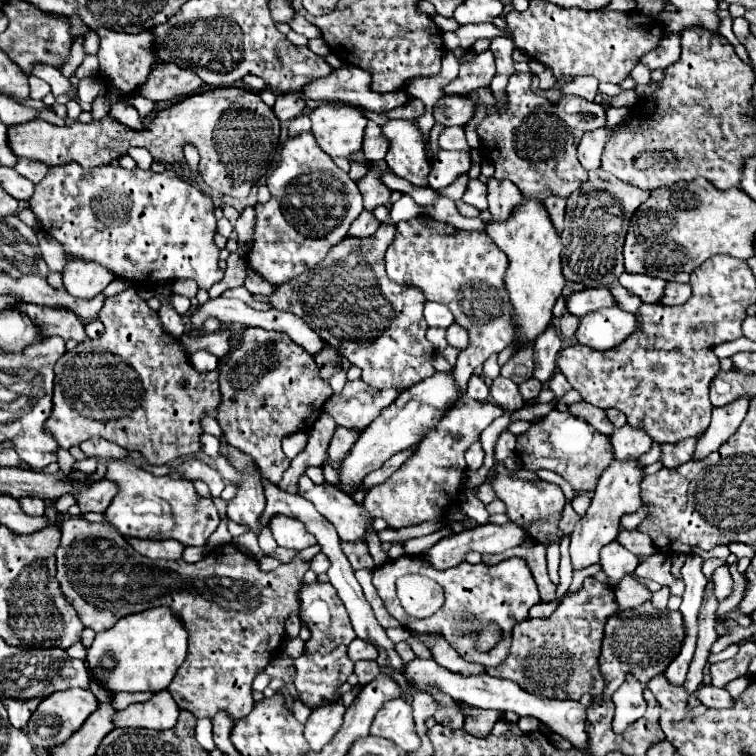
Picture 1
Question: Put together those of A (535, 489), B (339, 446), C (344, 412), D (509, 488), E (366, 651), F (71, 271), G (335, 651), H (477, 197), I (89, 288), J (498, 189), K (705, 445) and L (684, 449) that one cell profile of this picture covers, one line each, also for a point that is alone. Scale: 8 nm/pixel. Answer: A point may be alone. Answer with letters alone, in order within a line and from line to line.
A D
B
C
E
F I
G
H
J
K
L

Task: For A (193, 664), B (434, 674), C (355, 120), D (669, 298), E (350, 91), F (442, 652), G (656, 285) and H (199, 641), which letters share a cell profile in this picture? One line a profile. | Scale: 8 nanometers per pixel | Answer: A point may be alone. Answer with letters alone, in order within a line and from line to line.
A H
B
C
D
E
F
G

